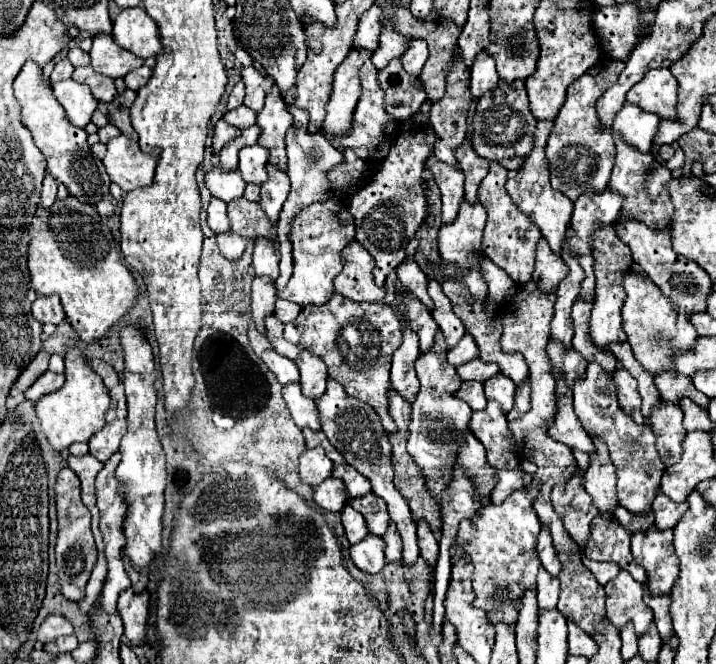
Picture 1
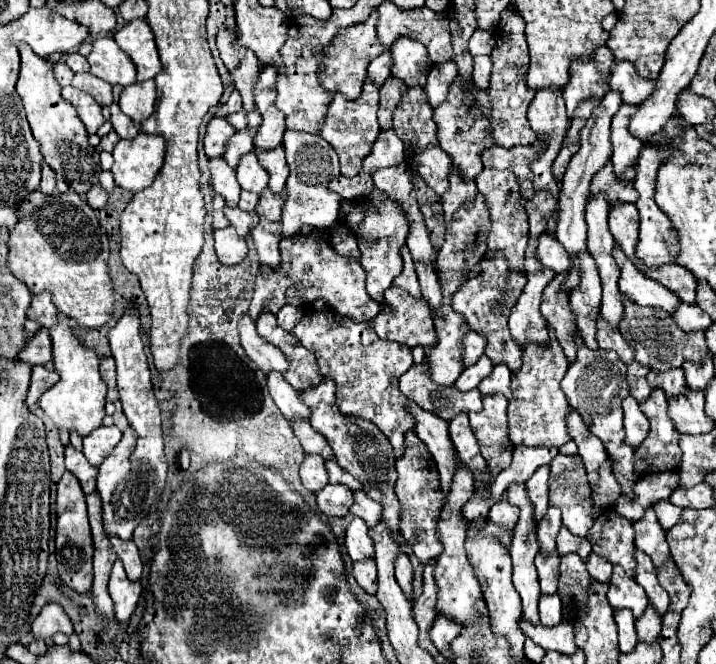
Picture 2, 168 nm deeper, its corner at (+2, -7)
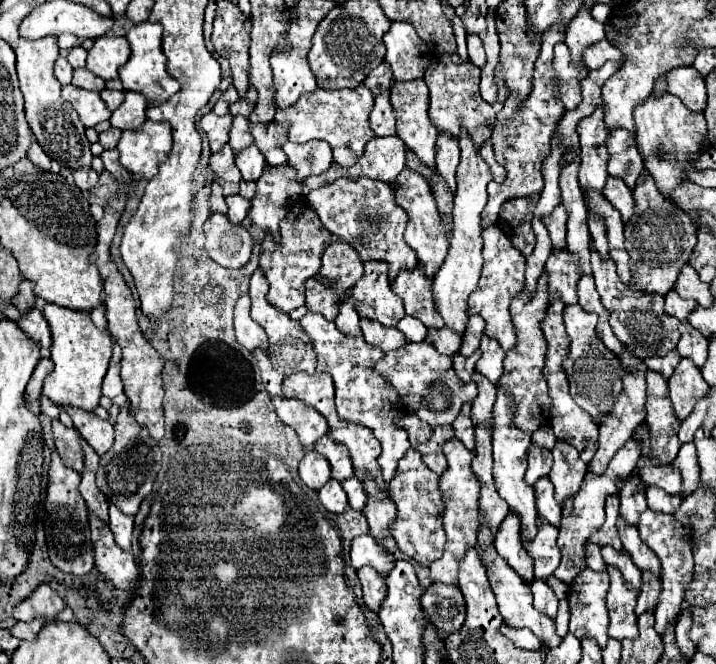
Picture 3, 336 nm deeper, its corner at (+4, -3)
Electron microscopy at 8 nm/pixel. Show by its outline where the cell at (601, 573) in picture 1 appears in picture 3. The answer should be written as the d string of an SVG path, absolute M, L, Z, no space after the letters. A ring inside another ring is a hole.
M591 541L585 543L585 559L587 559L587 567L589 569L593 569L593 571L605 571L605 561L601 557L601 551Z

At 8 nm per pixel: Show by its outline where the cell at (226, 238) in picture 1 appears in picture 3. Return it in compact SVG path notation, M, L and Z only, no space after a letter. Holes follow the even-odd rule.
M211 213L205 221L205 249L221 267L241 269L251 257L253 239L241 223L233 225L227 215Z

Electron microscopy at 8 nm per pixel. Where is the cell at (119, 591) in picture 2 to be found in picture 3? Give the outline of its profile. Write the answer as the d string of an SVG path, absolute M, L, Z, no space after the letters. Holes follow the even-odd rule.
M91 519L91 541L95 549L95 567L117 589L127 589L133 581L137 581L139 573L131 551L117 547L109 525L101 523L101 519Z

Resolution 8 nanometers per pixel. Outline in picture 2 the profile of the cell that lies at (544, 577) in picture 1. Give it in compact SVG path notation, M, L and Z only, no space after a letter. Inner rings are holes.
M537 555L535 567L539 573L541 593L543 595L555 595L557 593L557 581L559 581L559 555Z

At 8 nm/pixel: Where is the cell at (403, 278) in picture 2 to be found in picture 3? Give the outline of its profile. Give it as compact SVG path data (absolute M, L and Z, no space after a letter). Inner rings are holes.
M343 177L343 179L335 179L333 183L329 183L329 185L321 187L321 189L309 191L307 201L319 213L321 223L337 239L349 243L361 255L363 263L365 261L385 261L389 265L389 281L393 281L401 269L411 269L411 267L417 265L417 255L413 253L413 249L403 239L403 231L407 227L407 215L395 201L393 185L389 185L385 181L377 181L377 179L365 179L365 177L361 177L361 179L345 179Z

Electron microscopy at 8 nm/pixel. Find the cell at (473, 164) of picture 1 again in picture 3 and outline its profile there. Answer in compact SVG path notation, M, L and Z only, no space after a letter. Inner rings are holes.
M457 53L433 57L429 69L425 71L425 83L429 87L429 117L439 131L449 131L459 137L461 127L465 127L471 139L481 147L483 141L491 137L495 123L495 109L485 103L479 95L479 67L463 61Z

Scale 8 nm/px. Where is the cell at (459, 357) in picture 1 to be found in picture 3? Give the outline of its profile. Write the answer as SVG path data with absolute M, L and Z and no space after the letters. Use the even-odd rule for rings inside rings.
M469 315L469 323L467 323L467 327L465 327L463 343L461 343L461 349L459 349L459 353L461 353L463 357L469 357L469 355L479 347L483 329L485 329L485 321L481 319L481 315Z

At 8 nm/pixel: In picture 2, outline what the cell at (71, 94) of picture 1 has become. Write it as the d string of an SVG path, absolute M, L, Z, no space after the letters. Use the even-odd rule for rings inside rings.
M63 87L61 95L67 103L71 103L77 109L77 115L83 121L89 135L95 133L105 123L103 113L101 113L101 105L89 93L83 93L75 87Z

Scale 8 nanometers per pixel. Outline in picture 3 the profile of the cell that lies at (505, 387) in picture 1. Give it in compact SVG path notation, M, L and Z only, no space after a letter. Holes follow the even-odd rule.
M487 335L481 337L481 347L483 351L481 359L477 361L477 371L483 373L489 381L497 383L499 377L503 375L503 359L505 359L505 351L501 349L501 345L495 339L489 339Z

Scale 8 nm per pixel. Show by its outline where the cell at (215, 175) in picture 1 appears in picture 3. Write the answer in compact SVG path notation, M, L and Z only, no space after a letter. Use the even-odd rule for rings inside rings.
M225 145L219 153L213 153L211 155L211 161L209 161L217 181L221 183L223 187L223 195L235 195L239 191L239 183L241 183L241 173L235 165L235 153L231 151L229 145Z

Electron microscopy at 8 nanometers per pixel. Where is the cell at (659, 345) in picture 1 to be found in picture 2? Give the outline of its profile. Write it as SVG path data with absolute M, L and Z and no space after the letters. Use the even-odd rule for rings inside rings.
M615 245L613 257L621 269L621 277L619 277L619 289L625 297L629 297L631 301L635 301L641 307L655 307L655 309L663 309L667 311L671 317L675 313L675 307L679 307L679 297L675 293L671 293L667 287L659 285L657 281L651 281L649 277L645 277L627 257L625 253Z

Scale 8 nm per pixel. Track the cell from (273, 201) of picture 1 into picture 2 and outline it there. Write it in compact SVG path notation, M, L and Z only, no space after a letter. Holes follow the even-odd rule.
M283 147L273 149L273 151L257 151L257 159L263 165L263 169L271 175L269 189L273 193L283 193L285 191L285 181L287 181L287 175L289 175L289 167L285 163Z

